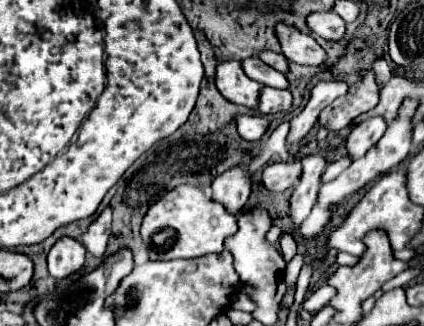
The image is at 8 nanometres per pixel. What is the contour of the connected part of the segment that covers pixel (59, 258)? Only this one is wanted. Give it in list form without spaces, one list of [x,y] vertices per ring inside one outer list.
[[[61,237],[49,251],[49,273],[55,279],[63,279],[77,271],[85,263],[85,247],[73,237]]]

